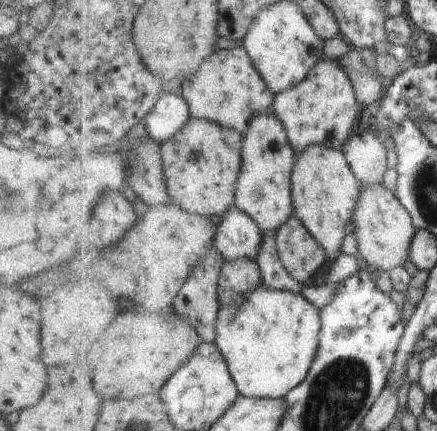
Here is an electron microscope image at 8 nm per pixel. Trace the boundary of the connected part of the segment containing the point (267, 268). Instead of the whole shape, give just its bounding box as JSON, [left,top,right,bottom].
[256,232,303,294]

